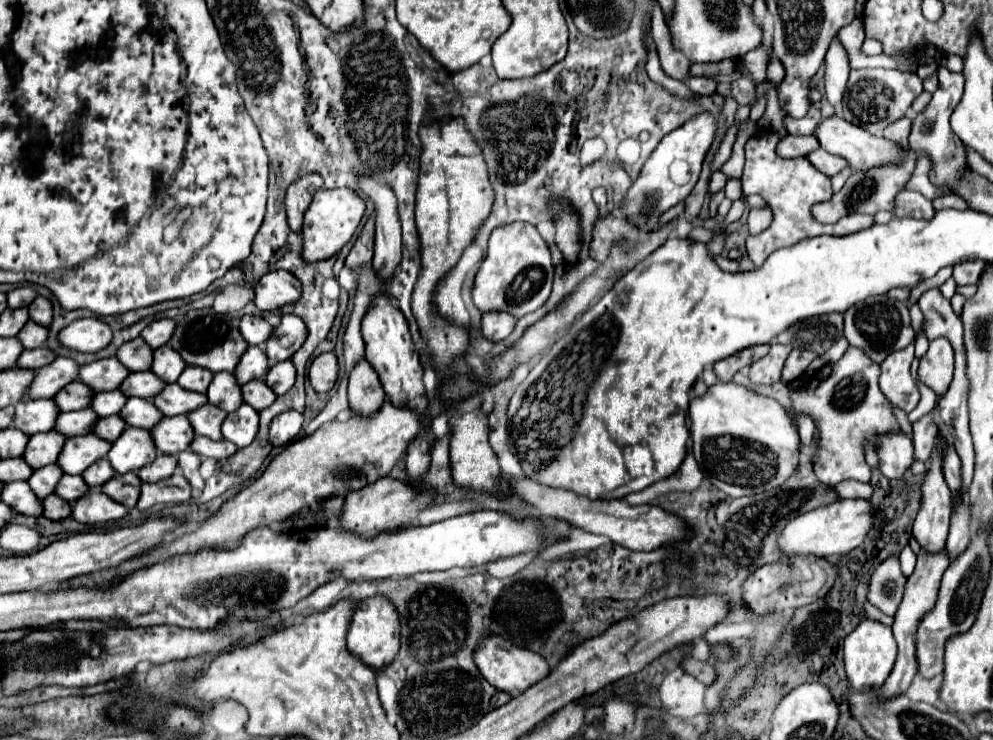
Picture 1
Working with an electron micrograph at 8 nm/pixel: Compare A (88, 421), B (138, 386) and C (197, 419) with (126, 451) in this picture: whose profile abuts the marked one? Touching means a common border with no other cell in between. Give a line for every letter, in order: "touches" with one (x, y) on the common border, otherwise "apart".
A: apart
B: apart
C: apart

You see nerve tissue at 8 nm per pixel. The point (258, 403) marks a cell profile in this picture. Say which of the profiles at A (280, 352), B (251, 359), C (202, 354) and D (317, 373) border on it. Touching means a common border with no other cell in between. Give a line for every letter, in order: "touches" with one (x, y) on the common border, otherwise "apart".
A: apart
B: touches (252, 379)
C: apart
D: apart

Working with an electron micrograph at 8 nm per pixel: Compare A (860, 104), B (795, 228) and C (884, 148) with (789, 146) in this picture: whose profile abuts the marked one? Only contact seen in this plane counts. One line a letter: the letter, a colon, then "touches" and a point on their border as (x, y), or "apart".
A: apart
B: touches (784, 156)
C: touches (817, 139)

